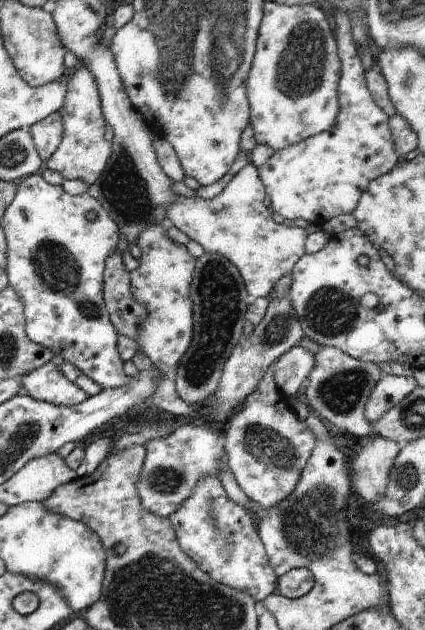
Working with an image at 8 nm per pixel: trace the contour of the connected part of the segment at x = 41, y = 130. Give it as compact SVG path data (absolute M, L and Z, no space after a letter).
M52 114L27 128L39 158L45 163L59 147L63 138L63 122L61 116Z

